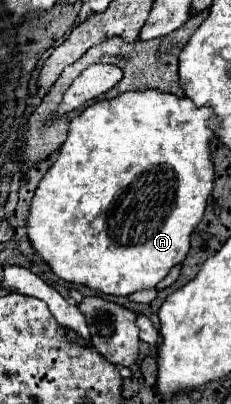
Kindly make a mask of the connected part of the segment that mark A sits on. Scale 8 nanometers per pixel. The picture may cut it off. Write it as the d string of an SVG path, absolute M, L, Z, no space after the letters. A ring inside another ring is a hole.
M142 90L142 92L126 92L120 94L118 98L112 100L100 100L90 104L80 116L76 116L70 122L68 138L62 144L56 162L50 166L46 176L40 180L36 194L30 204L30 214L26 220L26 232L28 240L34 248L34 252L50 266L50 270L62 278L64 282L70 284L82 284L88 286L96 292L102 292L106 296L130 296L136 290L142 288L154 288L168 272L172 266L180 264L188 250L190 250L190 234L198 226L198 222L204 216L206 200L212 192L212 182L214 182L214 168L210 162L210 140L214 138L214 132L206 126L212 116L212 110L208 106L196 108L190 98L182 96L172 96L172 94L162 94L158 90Z

